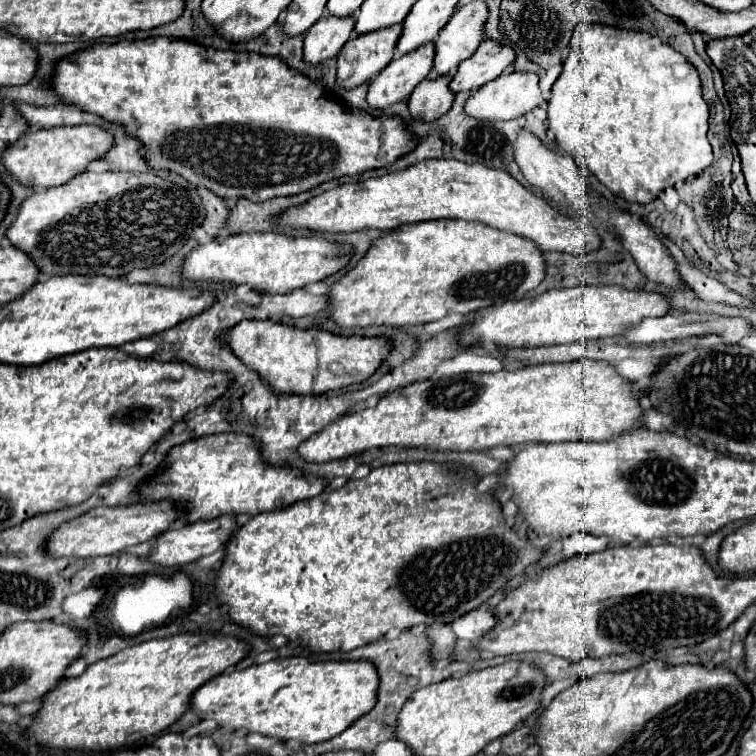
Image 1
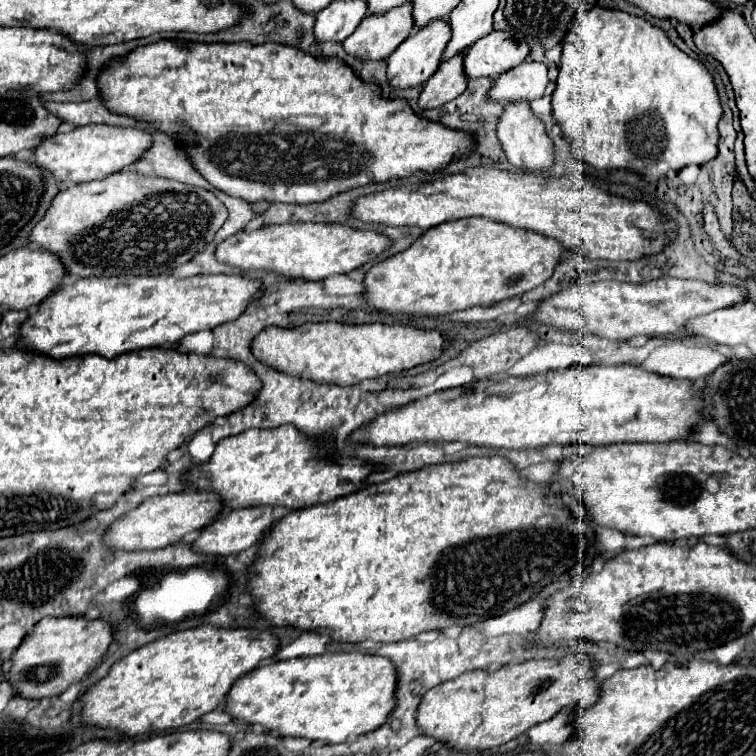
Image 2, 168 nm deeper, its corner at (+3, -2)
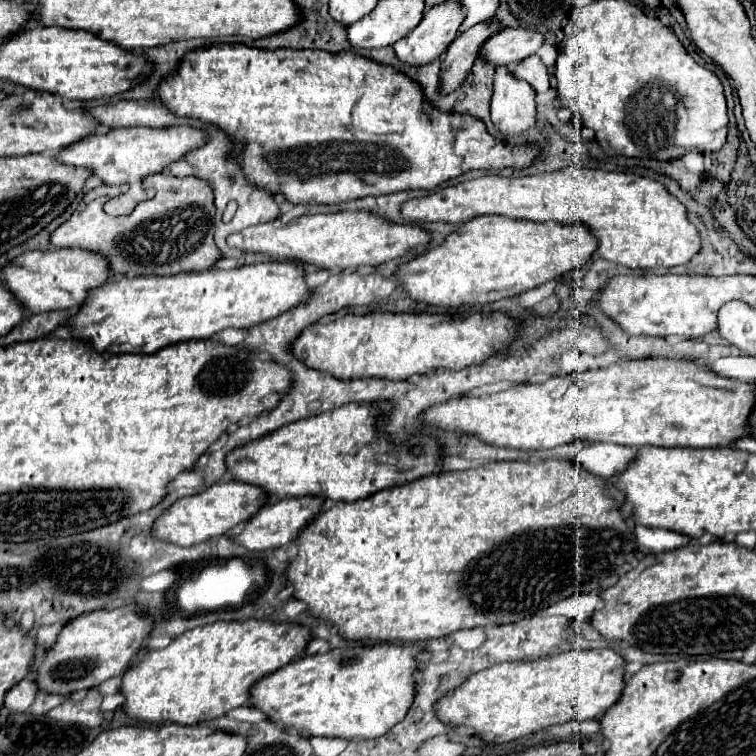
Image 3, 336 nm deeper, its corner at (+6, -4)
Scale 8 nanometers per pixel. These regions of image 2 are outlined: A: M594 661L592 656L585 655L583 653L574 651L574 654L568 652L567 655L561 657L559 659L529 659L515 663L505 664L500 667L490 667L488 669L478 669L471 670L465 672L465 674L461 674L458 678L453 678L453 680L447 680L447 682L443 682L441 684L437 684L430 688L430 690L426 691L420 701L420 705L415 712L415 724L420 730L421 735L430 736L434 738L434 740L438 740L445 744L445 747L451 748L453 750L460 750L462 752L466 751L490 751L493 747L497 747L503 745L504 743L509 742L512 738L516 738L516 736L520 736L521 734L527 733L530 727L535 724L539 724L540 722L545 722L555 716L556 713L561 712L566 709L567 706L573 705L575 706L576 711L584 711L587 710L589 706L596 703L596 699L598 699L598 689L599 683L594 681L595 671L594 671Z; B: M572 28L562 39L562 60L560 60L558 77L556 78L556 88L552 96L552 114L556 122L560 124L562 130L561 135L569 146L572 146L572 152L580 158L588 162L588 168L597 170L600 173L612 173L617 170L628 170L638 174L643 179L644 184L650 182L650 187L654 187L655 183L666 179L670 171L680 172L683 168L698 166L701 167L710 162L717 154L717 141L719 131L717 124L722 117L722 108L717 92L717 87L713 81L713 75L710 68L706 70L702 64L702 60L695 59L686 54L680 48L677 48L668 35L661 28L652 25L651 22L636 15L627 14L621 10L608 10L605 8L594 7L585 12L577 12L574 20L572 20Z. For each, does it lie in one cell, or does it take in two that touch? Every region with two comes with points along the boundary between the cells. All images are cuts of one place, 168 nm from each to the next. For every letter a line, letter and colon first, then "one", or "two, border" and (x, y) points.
A: one
B: one

